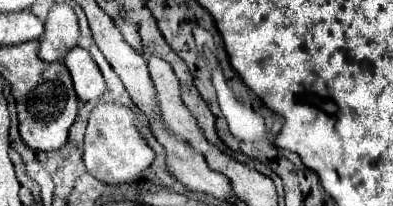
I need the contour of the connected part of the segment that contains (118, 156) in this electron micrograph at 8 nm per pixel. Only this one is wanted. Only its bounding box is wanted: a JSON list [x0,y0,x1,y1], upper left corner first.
[83,102,153,184]

